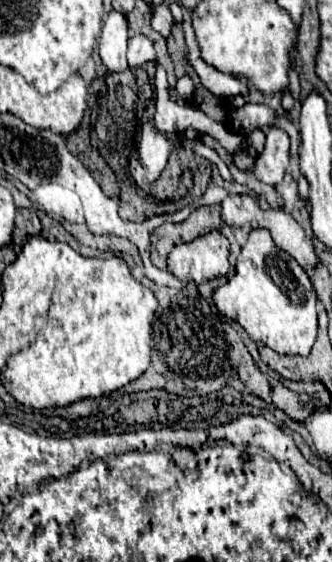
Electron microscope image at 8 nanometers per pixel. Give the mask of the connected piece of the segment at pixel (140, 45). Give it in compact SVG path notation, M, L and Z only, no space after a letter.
M135 35L129 39L129 51L127 51L127 59L129 59L129 67L139 67L143 63L149 63L153 59L157 59L153 43L145 37L145 35Z

